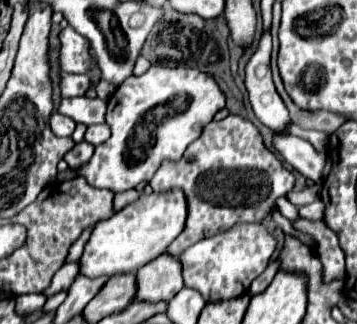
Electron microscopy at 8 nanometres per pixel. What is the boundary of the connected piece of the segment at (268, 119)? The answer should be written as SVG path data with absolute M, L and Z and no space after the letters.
M264 30L256 52L246 64L246 90L250 94L250 104L256 118L264 126L268 126L274 134L280 132L288 134L286 128L292 124L292 120L272 82L270 50L272 50L272 36L270 30Z

